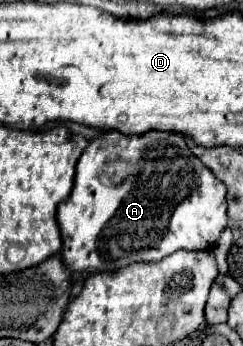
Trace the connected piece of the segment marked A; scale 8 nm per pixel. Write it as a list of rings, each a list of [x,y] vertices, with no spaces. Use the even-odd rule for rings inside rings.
[[[107,131],[107,133],[101,133],[99,137],[95,137],[93,141],[89,141],[87,149],[83,151],[83,155],[79,157],[79,163],[77,163],[77,173],[75,173],[75,183],[73,183],[73,189],[69,193],[69,197],[59,203],[57,207],[57,223],[59,223],[59,229],[61,229],[61,237],[63,237],[63,251],[61,251],[61,257],[65,261],[65,265],[71,269],[71,271],[85,271],[85,269],[105,269],[107,265],[115,265],[115,269],[121,269],[121,267],[127,267],[131,263],[137,263],[137,261],[145,261],[145,263],[155,263],[155,261],[161,261],[163,257],[179,251],[179,249],[187,249],[187,251],[207,251],[215,245],[215,241],[219,239],[221,231],[227,227],[227,199],[225,199],[225,185],[193,155],[193,151],[189,151],[187,143],[185,143],[185,137],[179,135],[179,133],[167,133],[167,131],[149,131],[145,135],[121,135],[117,131]],[[109,157],[123,157],[127,159],[133,167],[137,165],[137,171],[133,179],[127,179],[123,185],[105,185],[101,181],[101,167],[103,163],[109,159]]]

